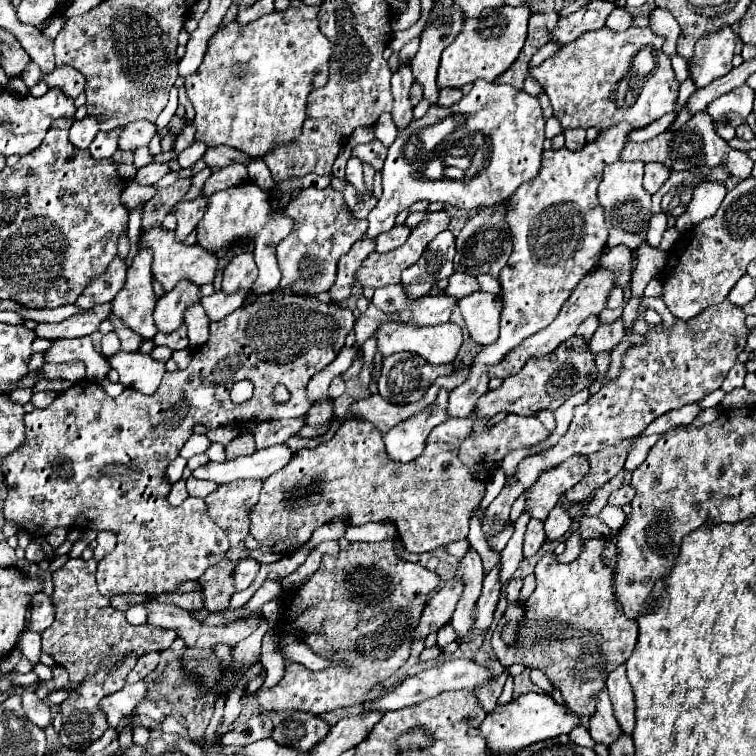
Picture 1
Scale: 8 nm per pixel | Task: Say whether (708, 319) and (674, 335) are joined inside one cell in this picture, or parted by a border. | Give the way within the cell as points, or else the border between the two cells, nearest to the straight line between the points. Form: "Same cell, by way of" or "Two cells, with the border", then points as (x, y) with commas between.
Same cell, by way of (690, 331)

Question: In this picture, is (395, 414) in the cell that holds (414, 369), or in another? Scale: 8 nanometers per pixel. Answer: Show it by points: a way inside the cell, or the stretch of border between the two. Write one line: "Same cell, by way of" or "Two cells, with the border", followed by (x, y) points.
Two cells, with the border (382, 396), (387, 402), (391, 402), (391, 404), (394, 405), (414, 404), (415, 402), (420, 402), (421, 398), (424, 397)

